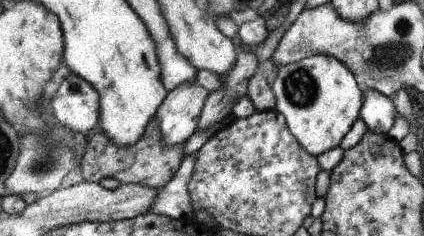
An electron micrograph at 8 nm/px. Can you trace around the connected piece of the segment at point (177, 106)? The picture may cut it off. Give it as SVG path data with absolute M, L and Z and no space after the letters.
M198 83L180 85L168 93L155 114L160 127L158 133L162 135L164 145L176 147L180 143L186 143L196 132L200 111L208 95L208 91Z

